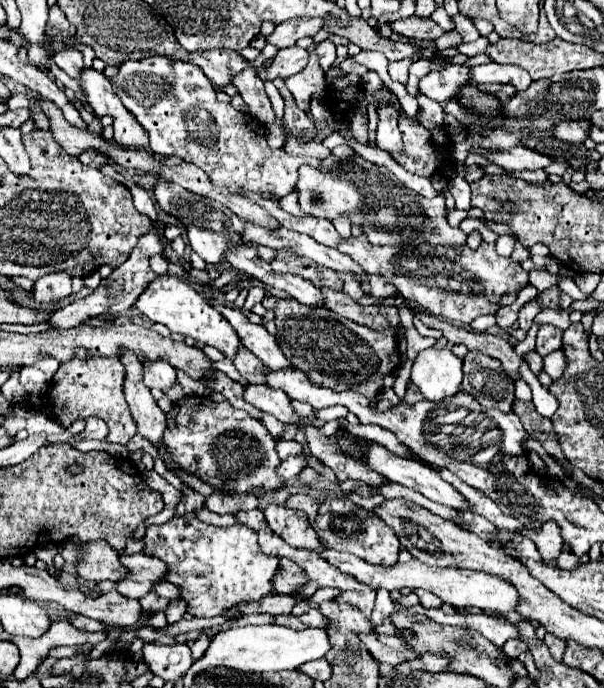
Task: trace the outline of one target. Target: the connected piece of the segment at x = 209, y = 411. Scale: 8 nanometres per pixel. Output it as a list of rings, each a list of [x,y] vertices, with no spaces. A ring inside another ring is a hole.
[[[186,395],[168,413],[164,445],[170,451],[170,459],[164,457],[164,463],[168,469],[174,465],[184,467],[210,485],[236,493],[246,493],[256,487],[272,491],[284,485],[284,479],[274,471],[280,463],[274,443],[276,441],[260,421],[250,417],[246,411],[232,407],[228,401],[216,403],[210,397]]]

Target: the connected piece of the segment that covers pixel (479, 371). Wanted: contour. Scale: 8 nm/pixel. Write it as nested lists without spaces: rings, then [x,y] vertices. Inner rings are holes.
[[[468,351],[464,357],[462,391],[480,401],[482,407],[510,411],[514,403],[514,379],[502,369],[498,359],[482,351]]]

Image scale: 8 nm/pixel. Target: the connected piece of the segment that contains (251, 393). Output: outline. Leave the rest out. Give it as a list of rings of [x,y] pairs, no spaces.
[[[250,383],[244,387],[244,401],[252,403],[260,411],[272,413],[282,423],[300,423],[300,417],[290,407],[290,399],[282,389]]]

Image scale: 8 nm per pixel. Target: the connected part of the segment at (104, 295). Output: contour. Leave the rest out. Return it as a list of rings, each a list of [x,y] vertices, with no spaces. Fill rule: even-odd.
[[[158,221],[158,227],[150,229],[146,235],[140,237],[136,249],[130,253],[130,257],[126,259],[126,263],[122,263],[120,267],[116,267],[110,277],[102,279],[100,285],[98,285],[98,289],[94,289],[94,293],[86,295],[84,299],[74,301],[74,303],[62,307],[60,311],[56,311],[54,315],[50,315],[48,317],[50,327],[56,329],[56,331],[64,331],[64,329],[72,329],[72,327],[82,325],[86,319],[90,319],[94,315],[102,315],[102,313],[126,313],[136,303],[136,299],[140,297],[142,289],[146,289],[148,281],[156,277],[156,273],[148,265],[148,259],[152,255],[156,255],[156,253],[162,253],[162,249],[164,249],[162,241],[160,241],[162,233],[164,233],[164,223]]]

